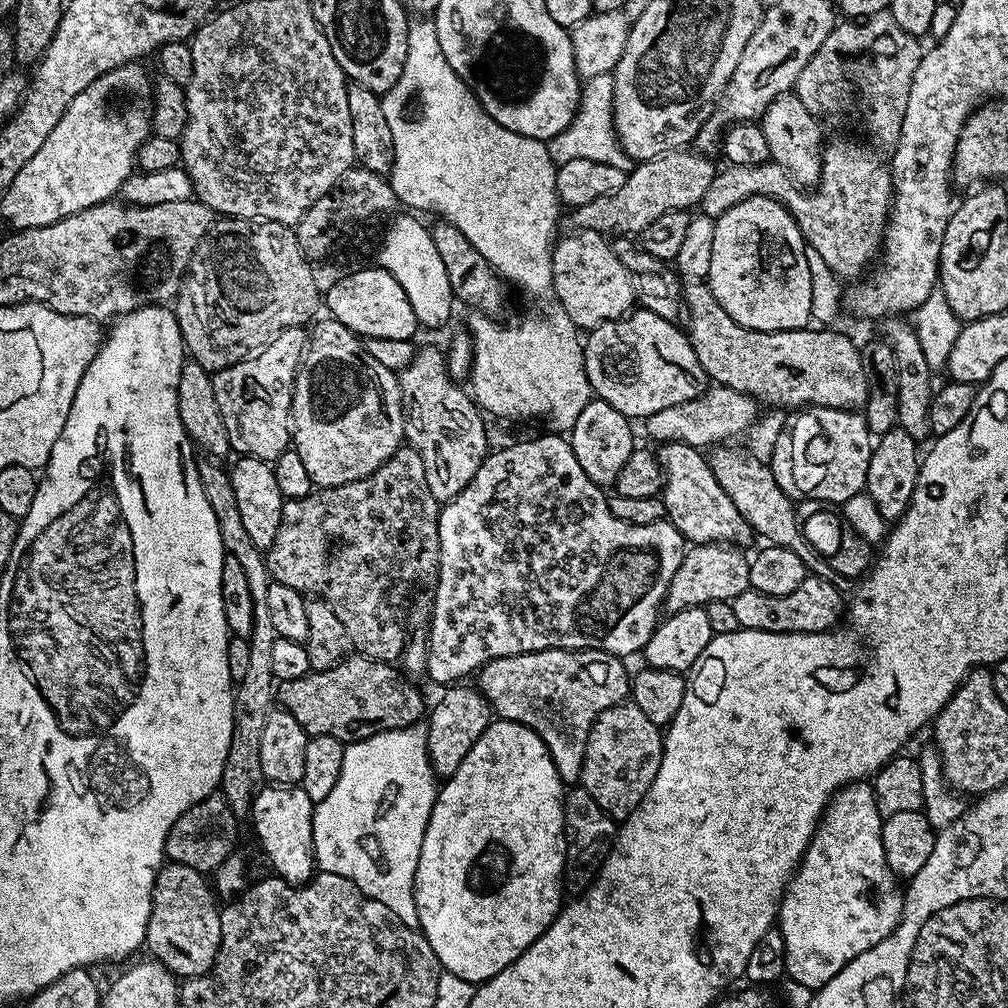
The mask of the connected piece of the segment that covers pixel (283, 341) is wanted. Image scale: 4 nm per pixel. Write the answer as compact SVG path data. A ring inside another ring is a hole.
M291 328L275 336L272 343L256 355L212 373L214 399L218 401L222 422L226 422L233 453L274 462L283 452L289 451L292 395L305 347L305 329Z

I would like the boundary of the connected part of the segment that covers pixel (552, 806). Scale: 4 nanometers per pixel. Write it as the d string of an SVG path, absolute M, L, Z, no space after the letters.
M499 718L493 719L482 734L482 738L478 738L478 742L474 742L470 754L466 754L466 758L462 758L462 766L458 766L458 770L454 770L454 774L439 785L418 858L416 909L420 919L419 931L423 932L424 937L430 942L430 950L434 950L443 971L458 974L458 978L466 978L472 984L479 986L484 981L494 978L494 974L506 970L506 966L513 964L556 921L562 901L565 899L566 865L569 863L564 823L565 795L565 785L550 758L550 750L544 745L542 738L538 738L538 734L534 734L534 730L530 730L518 722Z

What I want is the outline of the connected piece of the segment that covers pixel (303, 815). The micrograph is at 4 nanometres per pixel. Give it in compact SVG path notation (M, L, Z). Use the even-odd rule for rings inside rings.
M264 786L254 797L254 816L260 840L272 859L275 875L291 884L307 884L314 875L316 858L312 851L314 802L299 786Z

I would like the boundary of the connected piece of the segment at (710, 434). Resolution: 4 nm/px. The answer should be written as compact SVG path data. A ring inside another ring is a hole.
M708 386L690 402L678 402L678 406L666 406L666 410L658 410L658 414L643 417L642 424L655 442L689 444L692 448L704 450L709 446L723 445L731 441L728 440L731 436L746 431L756 420L756 408L757 401L738 390Z

